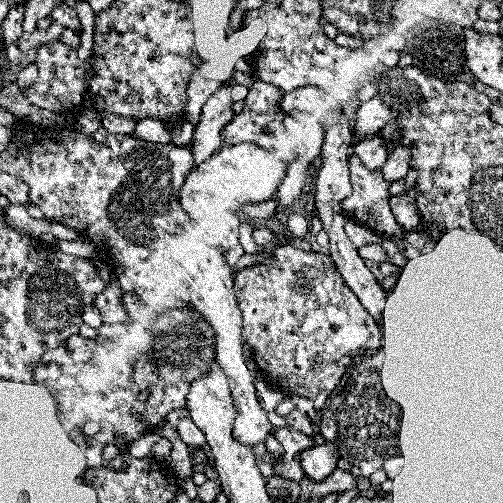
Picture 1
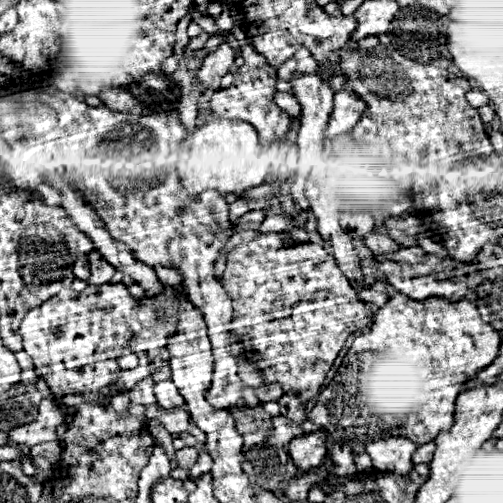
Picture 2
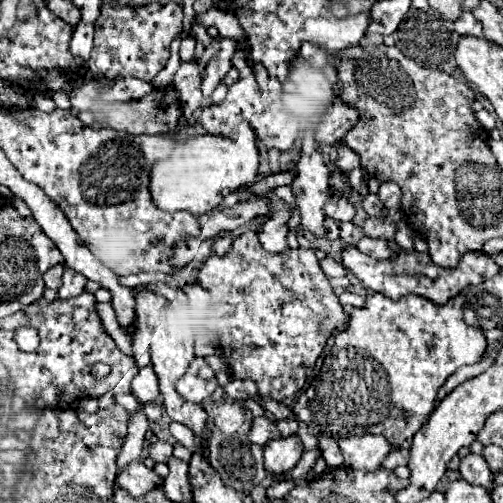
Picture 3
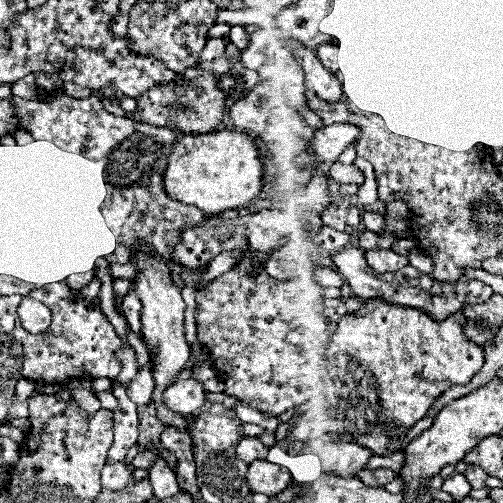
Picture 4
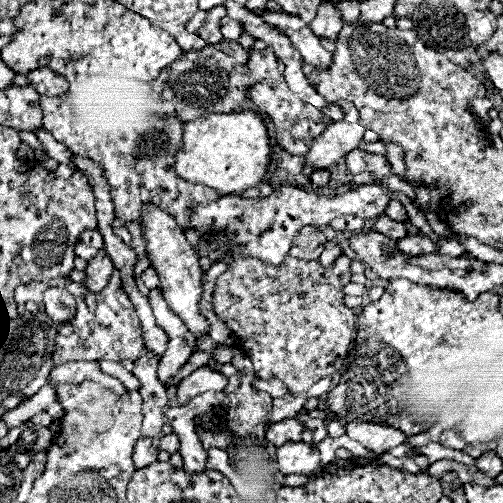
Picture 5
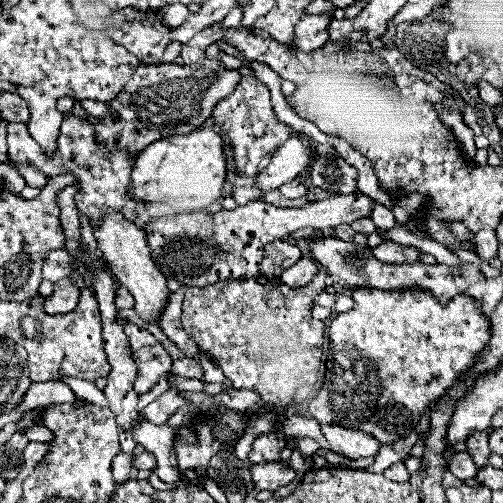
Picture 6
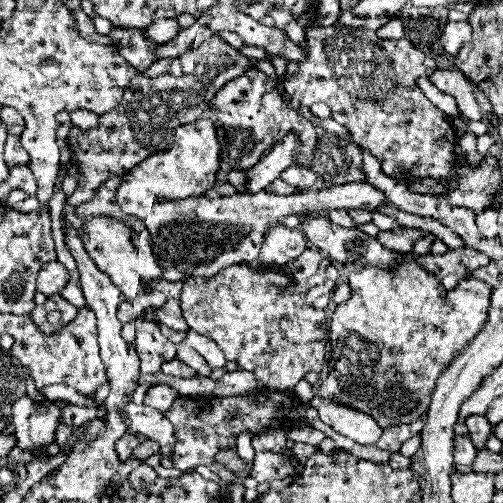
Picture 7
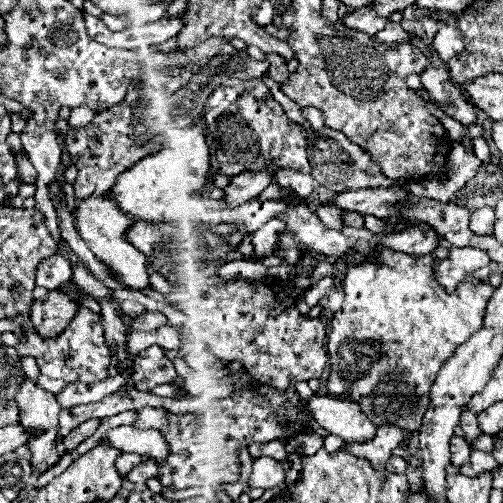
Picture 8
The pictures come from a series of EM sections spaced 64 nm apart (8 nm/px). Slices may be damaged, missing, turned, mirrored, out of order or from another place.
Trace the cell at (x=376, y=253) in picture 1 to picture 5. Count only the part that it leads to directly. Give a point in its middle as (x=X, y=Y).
(x=419, y=245)

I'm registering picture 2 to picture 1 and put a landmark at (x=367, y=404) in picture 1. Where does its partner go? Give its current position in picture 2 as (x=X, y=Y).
(x=357, y=390)

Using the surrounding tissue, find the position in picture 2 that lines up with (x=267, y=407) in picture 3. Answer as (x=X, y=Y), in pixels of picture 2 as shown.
(x=290, y=409)

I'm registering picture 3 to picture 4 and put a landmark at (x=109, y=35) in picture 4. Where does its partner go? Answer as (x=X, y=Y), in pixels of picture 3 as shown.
(x=77, y=51)

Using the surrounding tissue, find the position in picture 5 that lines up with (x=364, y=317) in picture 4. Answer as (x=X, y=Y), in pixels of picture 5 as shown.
(x=391, y=304)

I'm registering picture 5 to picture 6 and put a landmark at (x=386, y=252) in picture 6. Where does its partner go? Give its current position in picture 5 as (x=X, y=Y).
(x=417, y=243)

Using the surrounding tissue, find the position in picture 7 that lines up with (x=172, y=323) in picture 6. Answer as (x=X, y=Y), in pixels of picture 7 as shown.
(x=174, y=310)

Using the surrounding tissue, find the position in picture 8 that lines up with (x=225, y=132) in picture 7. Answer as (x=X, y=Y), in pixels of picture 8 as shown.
(x=222, y=136)

